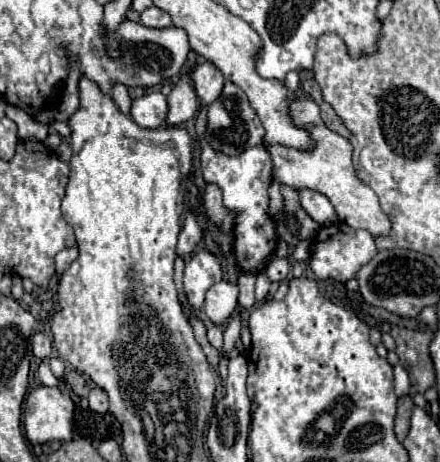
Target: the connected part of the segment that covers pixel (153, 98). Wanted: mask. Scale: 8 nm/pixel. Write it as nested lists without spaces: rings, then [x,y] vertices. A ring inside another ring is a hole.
[[[152,90],[146,96],[134,98],[130,108],[130,118],[140,128],[160,128],[168,116],[168,102],[160,90]]]

